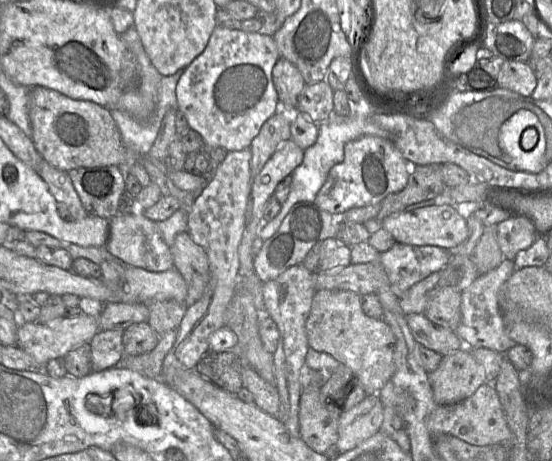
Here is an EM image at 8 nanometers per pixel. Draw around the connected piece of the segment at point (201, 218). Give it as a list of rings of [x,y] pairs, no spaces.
[[[250,148],[228,152],[214,176],[190,204],[187,231],[192,240],[205,250],[211,276],[203,296],[188,305],[176,341],[163,361],[164,373],[167,368],[195,370],[198,362],[209,351],[210,335],[226,326],[227,308],[240,287],[239,246],[246,228],[246,208],[252,186],[251,159]]]

